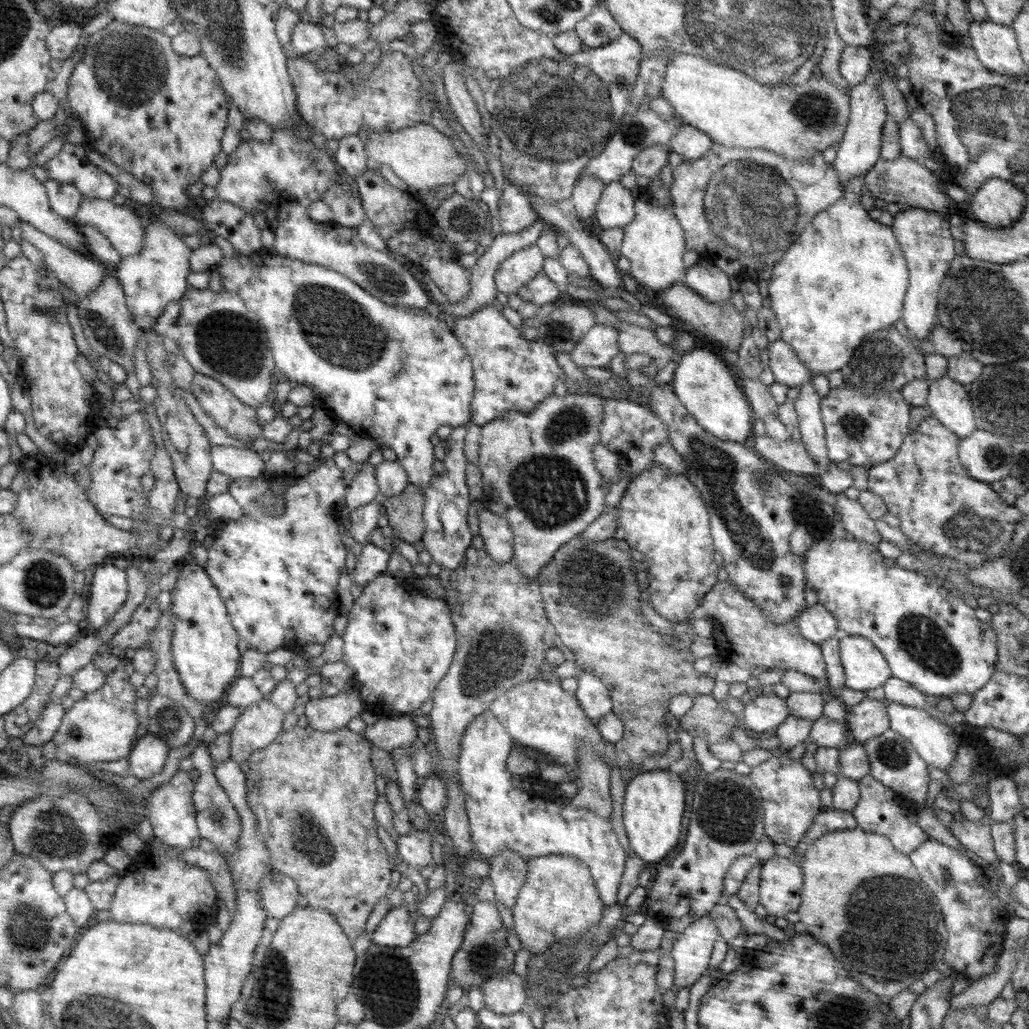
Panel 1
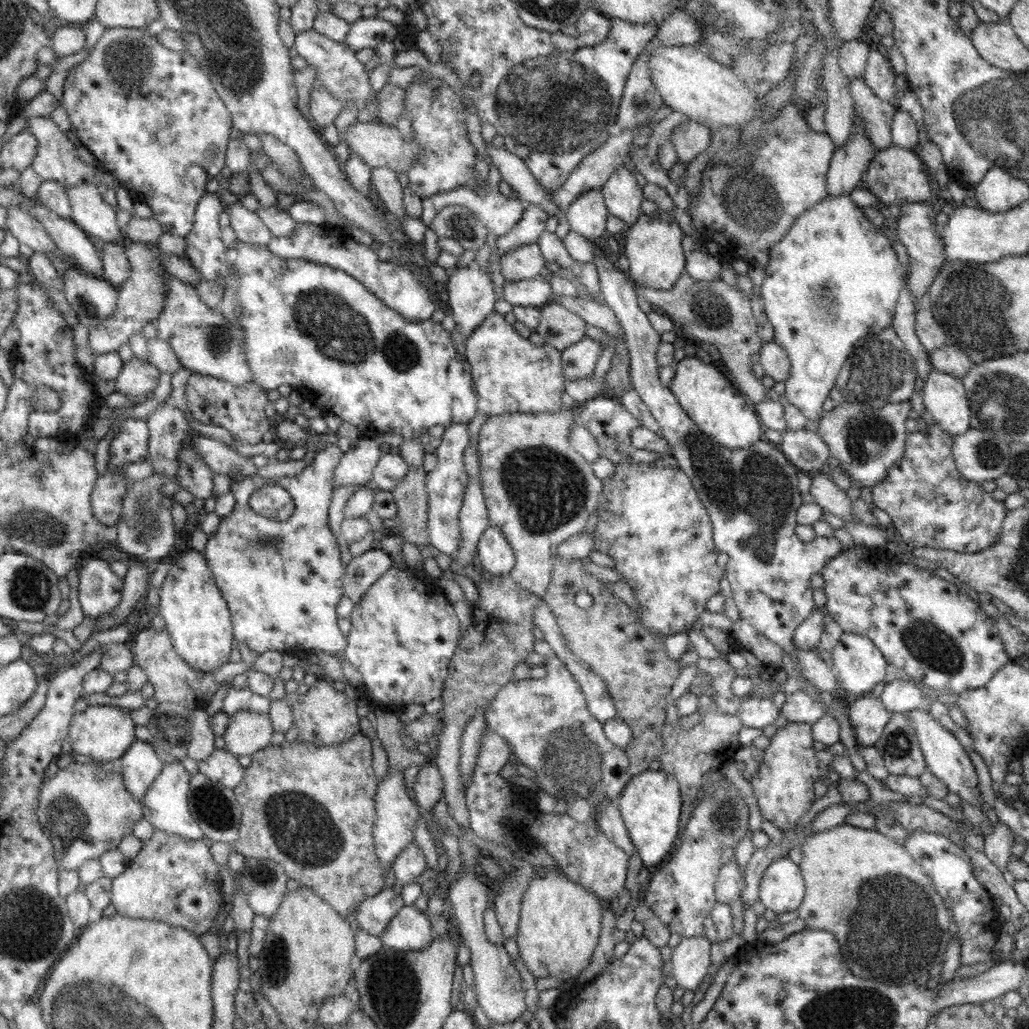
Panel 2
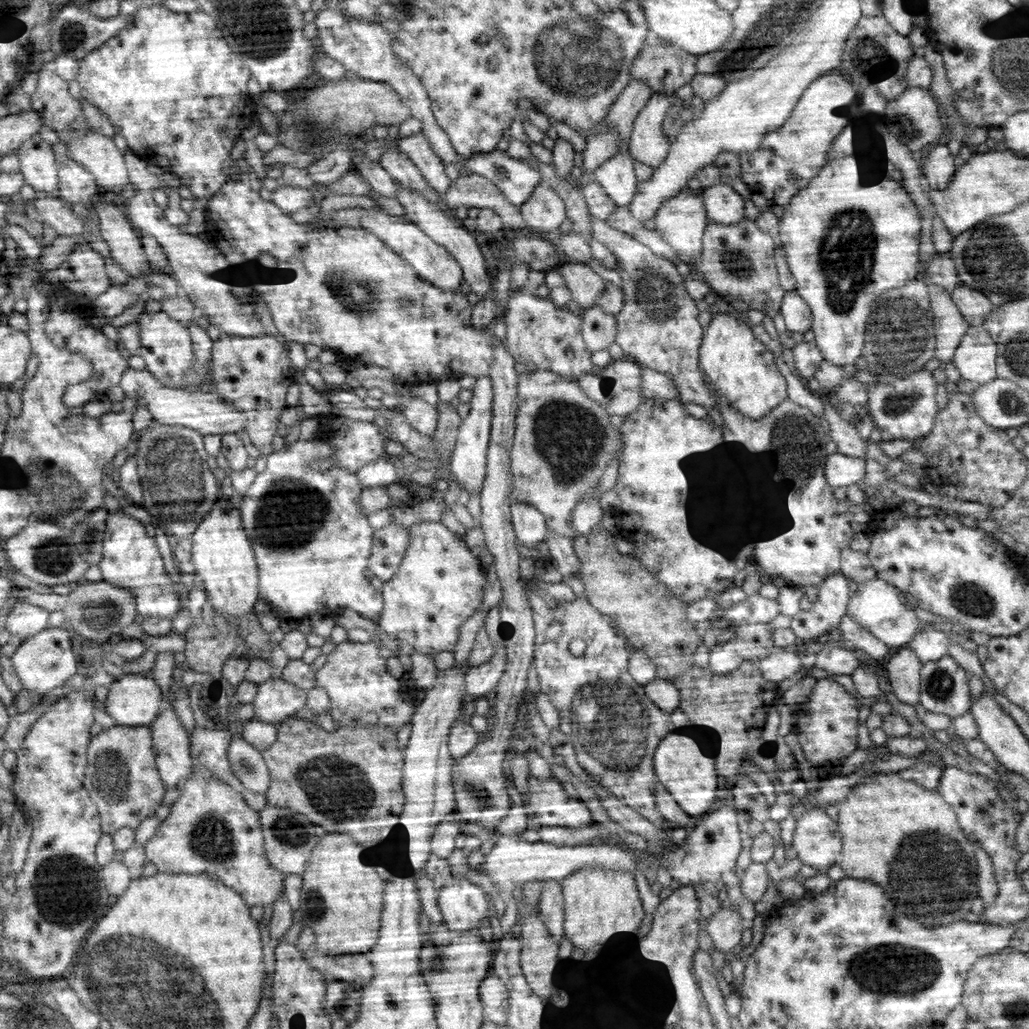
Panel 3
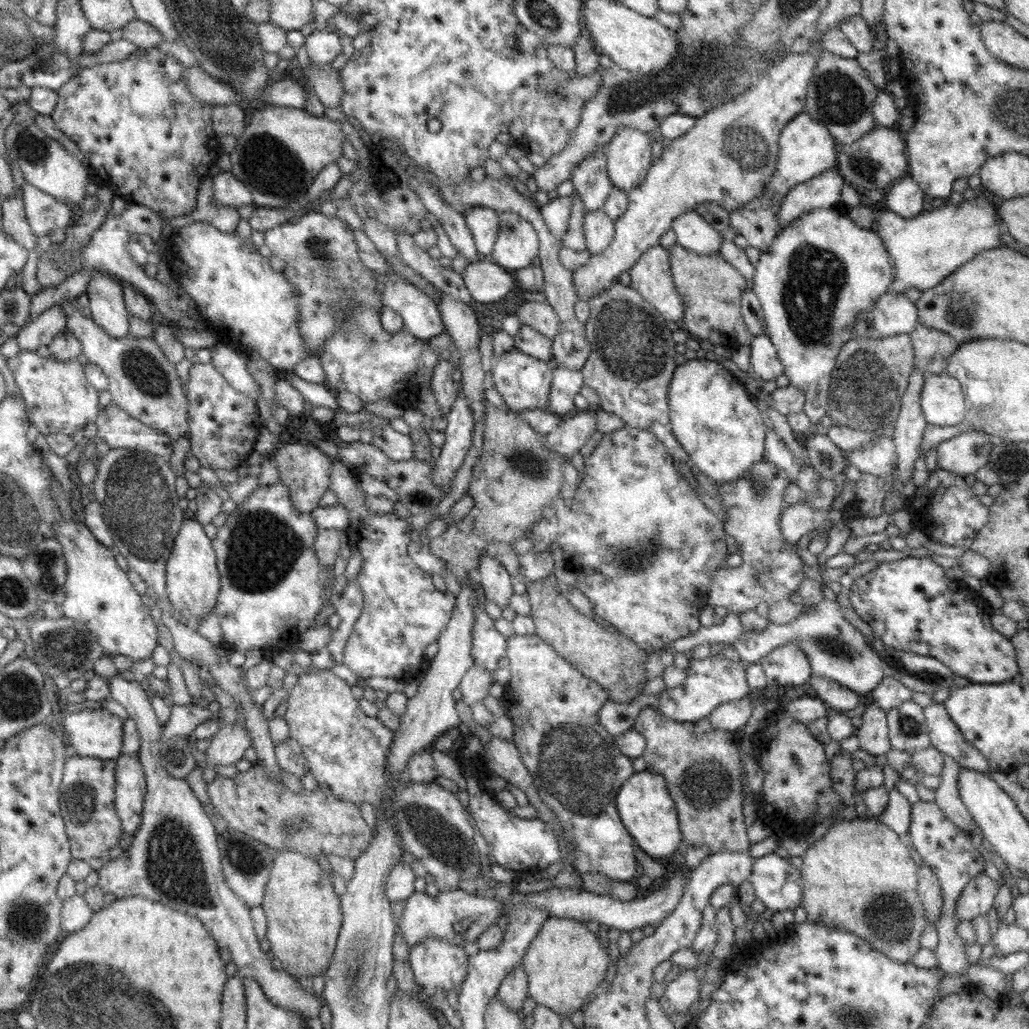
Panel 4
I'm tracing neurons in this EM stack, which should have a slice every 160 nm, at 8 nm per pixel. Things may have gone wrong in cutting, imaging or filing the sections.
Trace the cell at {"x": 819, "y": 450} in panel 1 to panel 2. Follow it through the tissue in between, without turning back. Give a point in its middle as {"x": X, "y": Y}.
{"x": 832, "y": 280}

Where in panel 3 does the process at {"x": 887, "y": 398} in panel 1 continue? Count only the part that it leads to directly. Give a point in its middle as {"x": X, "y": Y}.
{"x": 905, "y": 407}

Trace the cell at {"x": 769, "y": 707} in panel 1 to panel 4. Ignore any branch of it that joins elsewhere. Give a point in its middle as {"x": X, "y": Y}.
{"x": 729, "y": 716}

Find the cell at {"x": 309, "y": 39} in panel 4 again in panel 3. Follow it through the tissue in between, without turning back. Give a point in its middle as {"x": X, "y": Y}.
{"x": 365, "y": 3}

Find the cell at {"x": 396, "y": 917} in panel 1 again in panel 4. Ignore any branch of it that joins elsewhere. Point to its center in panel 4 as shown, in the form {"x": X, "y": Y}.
{"x": 436, "y": 964}

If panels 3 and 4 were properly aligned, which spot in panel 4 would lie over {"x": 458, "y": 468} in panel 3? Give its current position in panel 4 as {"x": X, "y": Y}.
{"x": 427, "y": 507}

